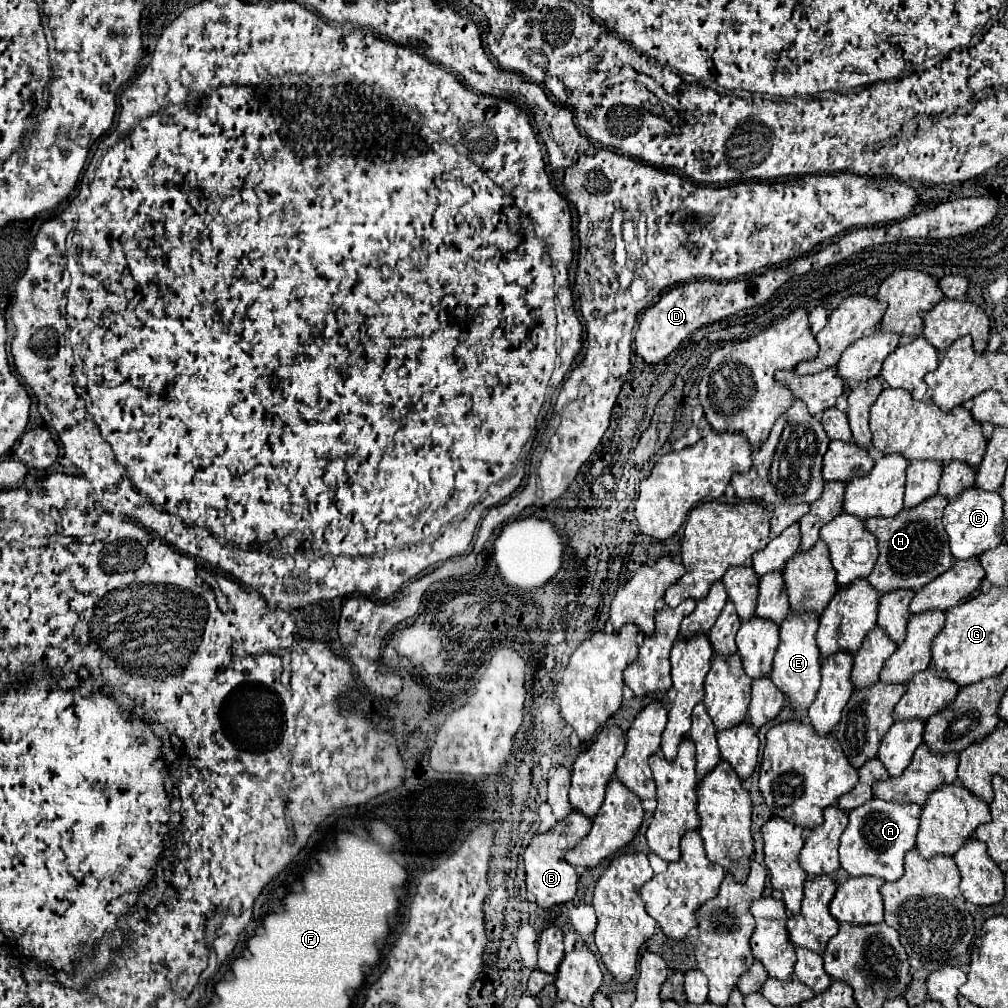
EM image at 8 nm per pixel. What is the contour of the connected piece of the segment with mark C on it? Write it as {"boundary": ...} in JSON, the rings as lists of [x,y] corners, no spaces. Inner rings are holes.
{"boundary":[[[970,487],[962,491],[958,499],[946,505],[944,515],[942,515],[942,525],[948,533],[954,559],[966,561],[972,557],[980,557],[984,551],[994,549],[1002,543],[1002,505],[1004,501],[998,491],[990,493],[978,487]]]}

